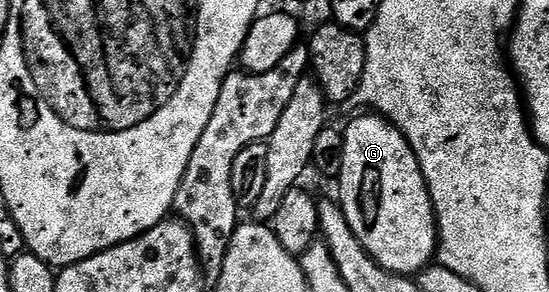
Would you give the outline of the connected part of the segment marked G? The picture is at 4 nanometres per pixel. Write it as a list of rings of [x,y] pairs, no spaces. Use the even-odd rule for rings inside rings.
[[[360,114],[343,129],[344,153],[342,170],[338,177],[340,196],[338,203],[344,209],[350,230],[362,242],[362,246],[373,260],[387,270],[402,276],[419,274],[433,263],[438,252],[438,233],[436,231],[436,208],[428,193],[428,184],[420,169],[418,158],[408,144],[406,137],[392,123],[379,114]]]

